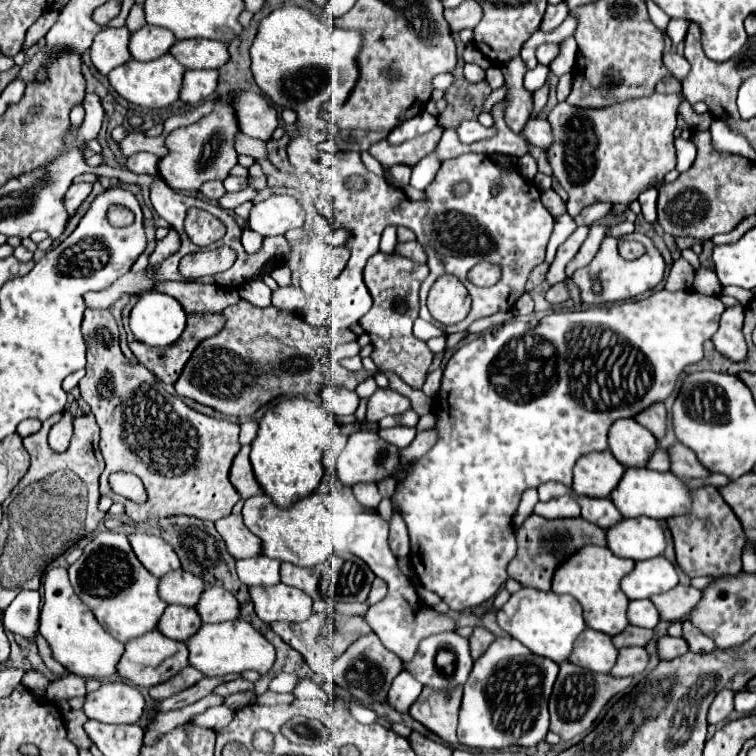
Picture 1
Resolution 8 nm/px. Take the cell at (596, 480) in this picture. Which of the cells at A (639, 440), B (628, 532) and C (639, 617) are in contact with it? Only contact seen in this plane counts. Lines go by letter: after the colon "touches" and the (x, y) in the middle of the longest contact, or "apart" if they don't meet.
A: touches (616, 459)
B: apart
C: apart

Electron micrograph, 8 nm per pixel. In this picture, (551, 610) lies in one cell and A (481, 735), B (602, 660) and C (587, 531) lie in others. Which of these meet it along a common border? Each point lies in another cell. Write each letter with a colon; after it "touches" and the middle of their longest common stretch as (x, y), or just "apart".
A: touches (530, 649)
B: touches (574, 643)
C: touches (536, 588)

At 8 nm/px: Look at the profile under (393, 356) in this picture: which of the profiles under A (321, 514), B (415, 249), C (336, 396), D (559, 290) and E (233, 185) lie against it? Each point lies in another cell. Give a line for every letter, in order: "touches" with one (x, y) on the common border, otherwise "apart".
A: apart
B: touches (409, 258)
C: apart
D: apart
E: apart

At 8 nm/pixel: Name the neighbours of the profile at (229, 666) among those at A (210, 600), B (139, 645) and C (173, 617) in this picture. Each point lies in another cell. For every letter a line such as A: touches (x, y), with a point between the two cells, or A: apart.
A: touches (220, 621)
B: touches (188, 652)
C: touches (195, 633)

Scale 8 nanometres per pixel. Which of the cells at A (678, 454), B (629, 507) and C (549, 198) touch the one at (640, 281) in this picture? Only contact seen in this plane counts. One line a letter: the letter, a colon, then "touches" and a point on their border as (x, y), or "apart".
A: apart
B: apart
C: apart

